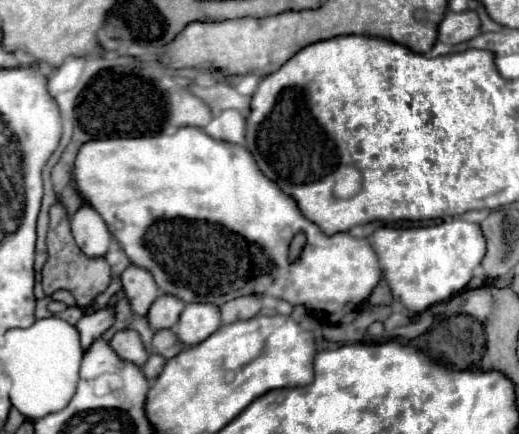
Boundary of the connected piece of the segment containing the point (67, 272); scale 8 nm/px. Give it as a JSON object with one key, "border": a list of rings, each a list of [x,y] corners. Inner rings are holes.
{"border":[[[54,202],[50,208],[50,232],[48,232],[48,260],[42,268],[42,286],[44,294],[52,296],[56,290],[68,290],[76,298],[78,306],[90,306],[94,298],[106,290],[110,284],[110,266],[106,258],[88,258],[76,246],[70,234],[70,214],[62,202]]]}

